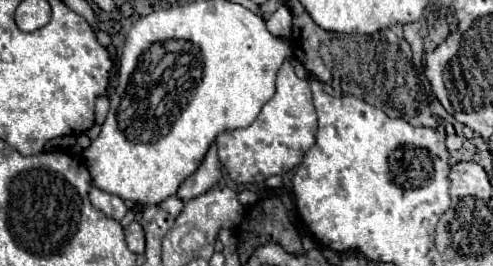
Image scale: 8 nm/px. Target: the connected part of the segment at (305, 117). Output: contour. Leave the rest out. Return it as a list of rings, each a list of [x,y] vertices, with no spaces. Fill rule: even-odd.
[[[288,61],[282,63],[276,75],[276,93],[262,107],[258,119],[246,129],[234,129],[218,135],[218,157],[228,175],[236,183],[264,183],[270,175],[284,175],[304,159],[306,151],[314,145],[316,137],[316,111],[312,103],[312,89],[308,79],[300,79]]]

